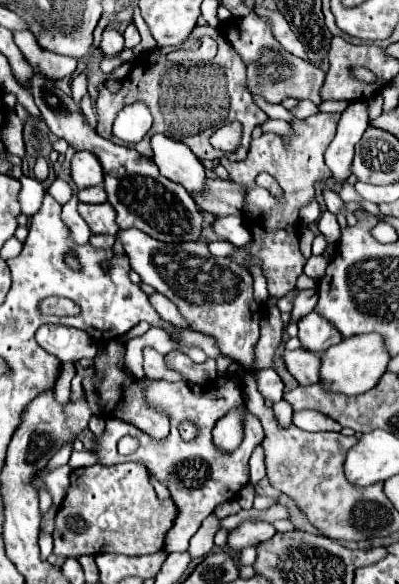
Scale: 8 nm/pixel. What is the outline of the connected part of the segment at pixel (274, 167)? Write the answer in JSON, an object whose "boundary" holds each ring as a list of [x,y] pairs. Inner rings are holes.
{"boundary":[[[316,113],[316,115],[306,117],[306,119],[292,119],[290,121],[290,129],[292,129],[290,141],[294,141],[298,145],[298,149],[301,149],[299,150],[301,154],[298,153],[298,149],[291,149],[291,145],[285,145],[284,141],[276,133],[266,133],[266,135],[262,135],[262,139],[256,139],[250,145],[250,153],[248,153],[248,157],[244,161],[220,159],[220,165],[230,173],[232,181],[234,183],[242,183],[242,187],[248,191],[248,199],[246,199],[248,201],[248,207],[244,207],[242,217],[244,217],[250,233],[252,233],[252,241],[242,247],[242,263],[238,263],[238,265],[244,265],[246,267],[248,265],[248,257],[258,257],[262,261],[262,273],[266,277],[268,293],[270,295],[286,295],[288,291],[292,291],[296,287],[296,279],[302,275],[302,267],[304,267],[306,259],[304,259],[304,255],[298,249],[300,225],[296,221],[300,221],[300,209],[304,205],[308,205],[312,201],[312,197],[314,197],[314,183],[331,177],[330,170],[326,167],[324,154],[328,145],[330,145],[335,137],[338,117],[340,117],[340,113]],[[264,171],[270,173],[280,183],[280,187],[284,189],[284,197],[282,199],[276,201],[268,190],[254,183],[254,177],[258,173],[264,173]]]}

